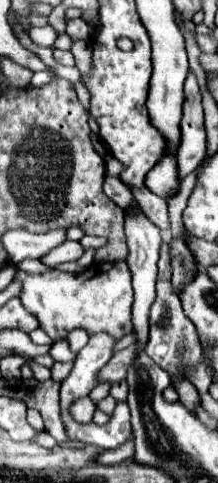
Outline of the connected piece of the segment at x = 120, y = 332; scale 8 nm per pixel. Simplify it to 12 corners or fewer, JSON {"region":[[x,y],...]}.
{"region":[[126,261],[18,271],[52,341],[132,333]]}

